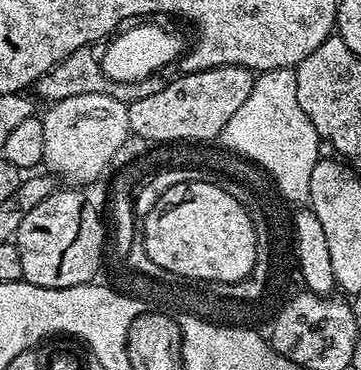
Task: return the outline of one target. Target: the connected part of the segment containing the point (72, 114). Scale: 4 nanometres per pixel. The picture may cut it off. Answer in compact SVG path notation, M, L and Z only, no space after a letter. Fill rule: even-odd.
M110 94L67 96L67 100L52 103L46 110L49 111L41 118L45 141L44 165L50 166L48 169L54 175L65 174L69 184L95 181L112 164L121 145L131 138L129 107Z

